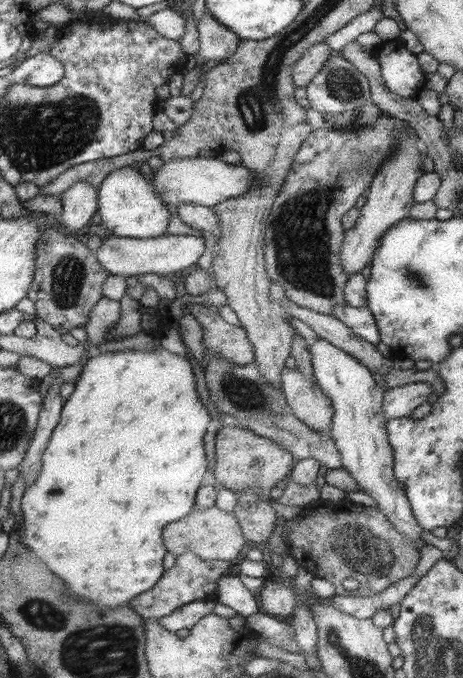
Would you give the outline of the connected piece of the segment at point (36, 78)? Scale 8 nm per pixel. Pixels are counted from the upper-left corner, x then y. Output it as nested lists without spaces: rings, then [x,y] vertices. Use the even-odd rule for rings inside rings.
[[[43,50],[33,57],[27,58],[8,76],[13,84],[28,84],[45,88],[58,84],[65,76],[66,61],[57,58],[51,52]]]

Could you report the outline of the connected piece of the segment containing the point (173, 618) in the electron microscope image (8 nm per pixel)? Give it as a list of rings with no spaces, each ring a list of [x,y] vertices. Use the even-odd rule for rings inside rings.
[[[213,599],[192,601],[175,609],[173,613],[168,614],[166,617],[159,617],[156,622],[159,626],[163,626],[165,630],[173,633],[177,630],[183,630],[183,628],[191,630],[195,623],[212,612],[214,604]]]

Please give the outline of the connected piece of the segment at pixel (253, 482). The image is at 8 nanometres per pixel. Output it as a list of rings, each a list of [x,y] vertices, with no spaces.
[[[242,425],[222,426],[215,435],[215,467],[210,477],[217,488],[225,488],[233,493],[244,492],[247,488],[258,488],[260,500],[269,498],[269,491],[291,474],[295,459],[279,443],[253,434]]]

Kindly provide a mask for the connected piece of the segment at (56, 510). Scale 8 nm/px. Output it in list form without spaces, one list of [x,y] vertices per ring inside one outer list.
[[[157,341],[150,350],[125,349],[90,356],[83,365],[75,383],[74,392],[65,402],[62,412],[59,426],[55,429],[55,434],[42,457],[43,469],[40,476],[25,491],[22,498],[23,522],[19,526],[18,536],[21,544],[25,544],[30,550],[36,552],[53,574],[57,574],[61,580],[67,582],[68,596],[75,601],[84,601],[91,607],[97,608],[115,608],[126,605],[133,598],[146,593],[159,581],[161,574],[164,573],[163,566],[161,566],[161,558],[165,554],[162,531],[165,526],[187,517],[191,512],[195,490],[200,488],[199,480],[207,468],[205,454],[203,454],[203,435],[207,431],[209,414],[195,394],[195,384],[193,384],[189,364],[185,364],[183,357],[177,353],[161,348]]]

